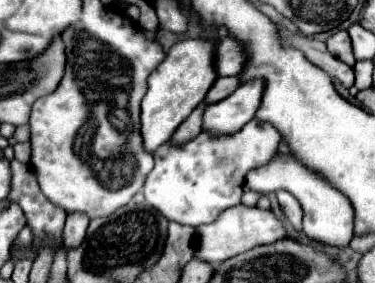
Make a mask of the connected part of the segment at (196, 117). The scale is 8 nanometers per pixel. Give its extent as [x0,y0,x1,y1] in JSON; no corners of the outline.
[172,102,208,144]

